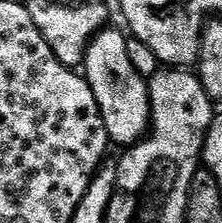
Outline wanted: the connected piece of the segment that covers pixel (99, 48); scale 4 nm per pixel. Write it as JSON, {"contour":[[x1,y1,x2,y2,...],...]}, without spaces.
{"contour":[[110,30,99,31,88,45,84,78,96,97,96,105,100,105,111,144,133,145,150,129,150,88,147,80,136,73,136,69,132,69,132,61,128,61,127,36]]}

